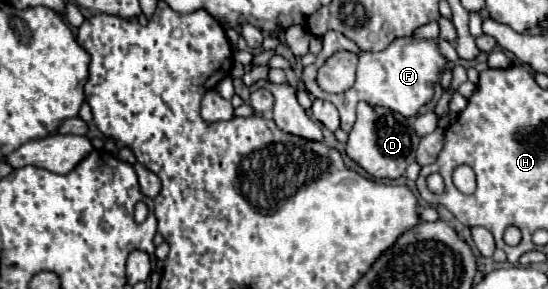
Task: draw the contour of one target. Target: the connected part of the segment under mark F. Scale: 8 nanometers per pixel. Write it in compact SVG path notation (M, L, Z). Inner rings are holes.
M326 32L324 40L324 48L318 54L318 58L328 58L338 50L350 50L360 54L360 64L358 64L358 78L354 88L342 92L342 94L328 94L322 92L316 84L316 70L318 70L318 60L310 66L304 68L304 76L302 82L306 86L306 90L320 100L328 100L332 102L338 112L340 112L340 122L342 122L342 130L350 132L354 126L354 110L356 104L360 100L366 100L368 104L374 106L384 106L390 108L394 112L400 112L402 116L414 116L418 114L418 110L434 96L434 86L438 82L438 74L442 70L442 66L446 64L446 58L438 52L436 48L436 40L416 40L416 38L398 38L394 40L386 50L380 52L364 52L360 50L352 40L348 40L346 36L338 34L338 32Z

